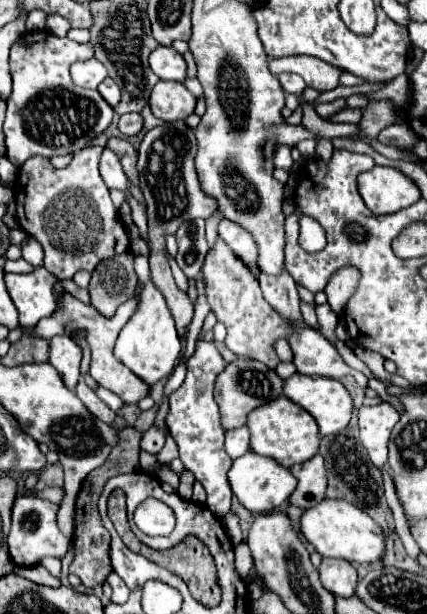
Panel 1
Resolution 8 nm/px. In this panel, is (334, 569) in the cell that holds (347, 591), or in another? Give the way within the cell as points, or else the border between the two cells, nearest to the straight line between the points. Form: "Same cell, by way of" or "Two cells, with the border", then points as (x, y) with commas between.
Same cell, by way of (340, 580)

